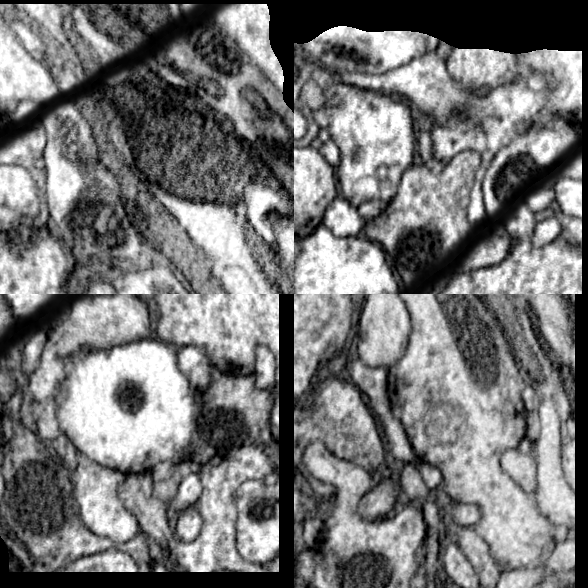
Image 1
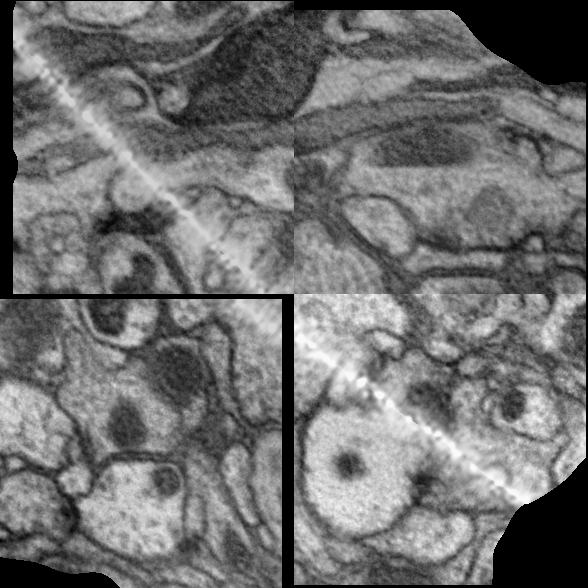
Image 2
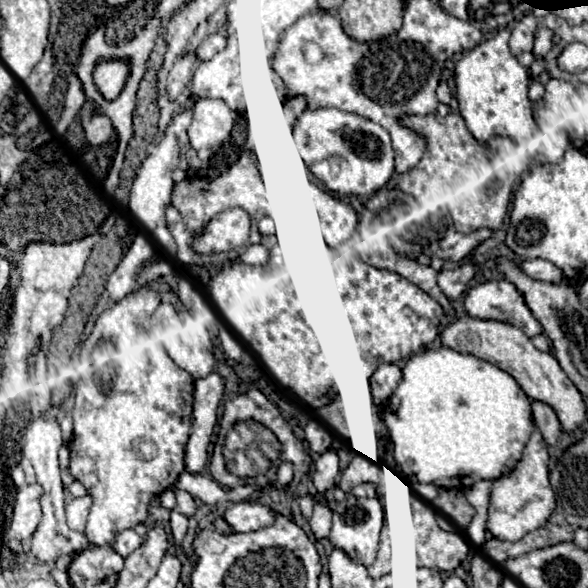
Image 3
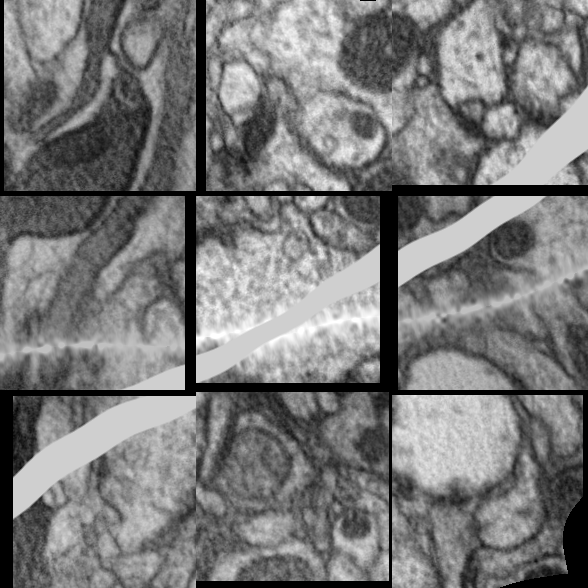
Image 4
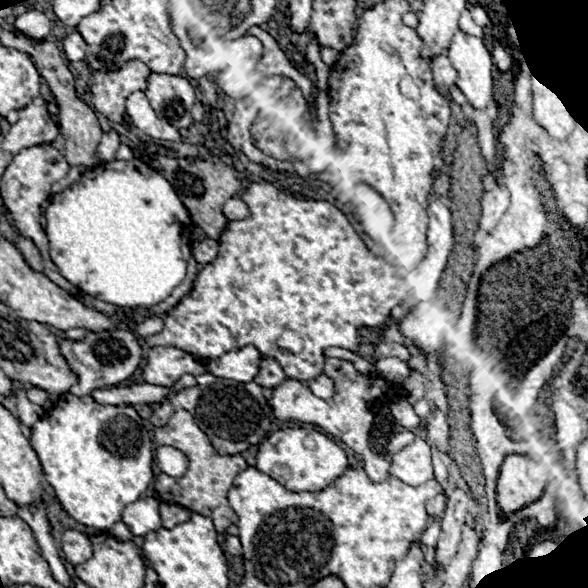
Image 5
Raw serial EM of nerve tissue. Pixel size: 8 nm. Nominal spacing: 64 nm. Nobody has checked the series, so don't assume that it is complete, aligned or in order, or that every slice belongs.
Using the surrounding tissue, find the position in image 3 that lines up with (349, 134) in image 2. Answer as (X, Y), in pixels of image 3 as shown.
(96, 296)

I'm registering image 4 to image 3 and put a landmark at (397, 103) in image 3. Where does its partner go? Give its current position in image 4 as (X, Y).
(387, 83)

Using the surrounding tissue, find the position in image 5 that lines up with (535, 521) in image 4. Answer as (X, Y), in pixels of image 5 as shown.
(10, 183)

